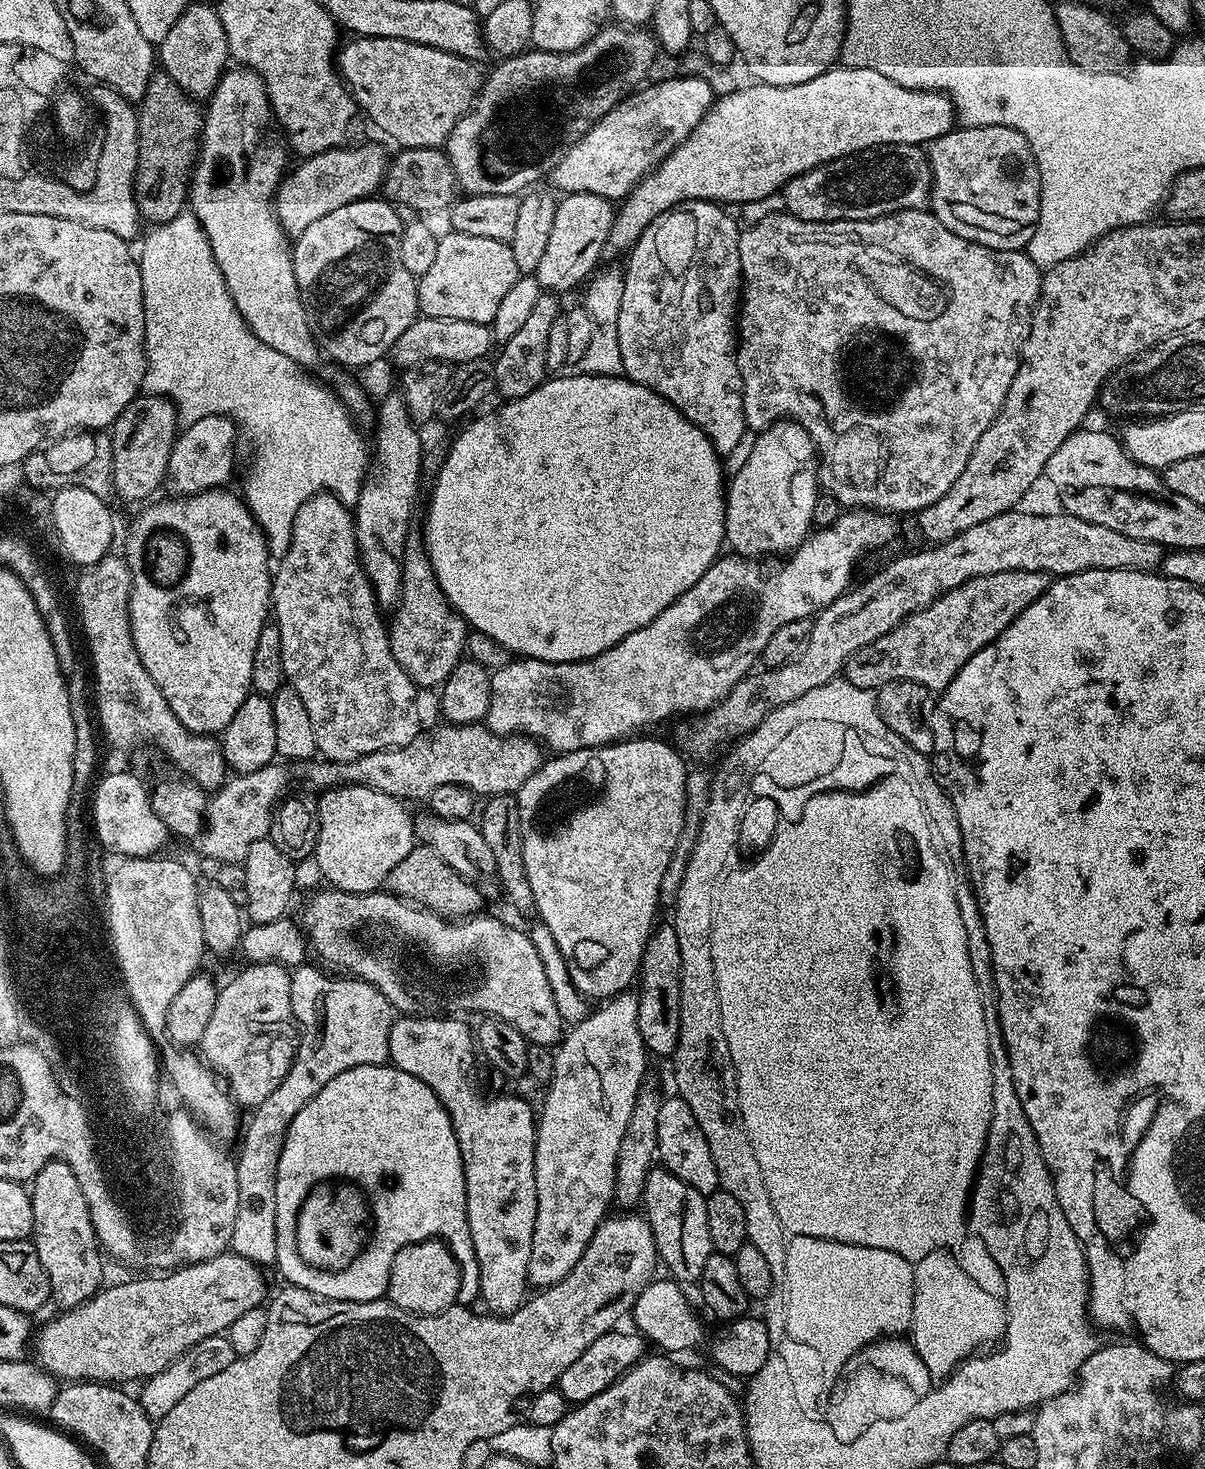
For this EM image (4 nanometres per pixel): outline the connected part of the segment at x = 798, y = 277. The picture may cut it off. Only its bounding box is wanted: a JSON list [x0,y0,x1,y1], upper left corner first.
[736,208,1041,514]

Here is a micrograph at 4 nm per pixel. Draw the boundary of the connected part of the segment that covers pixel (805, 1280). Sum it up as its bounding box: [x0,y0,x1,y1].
[787,1235,914,1416]

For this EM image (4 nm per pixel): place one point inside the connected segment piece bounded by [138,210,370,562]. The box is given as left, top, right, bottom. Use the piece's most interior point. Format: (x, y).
(201, 355)

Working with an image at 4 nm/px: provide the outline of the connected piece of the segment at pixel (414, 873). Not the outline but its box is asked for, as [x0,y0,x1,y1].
[384,846,484,918]

